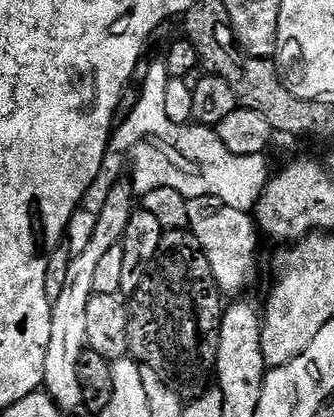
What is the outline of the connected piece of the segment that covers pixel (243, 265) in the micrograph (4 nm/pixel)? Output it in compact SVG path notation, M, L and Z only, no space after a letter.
M209 196L186 200L185 216L186 226L197 237L209 261L216 288L220 292L228 291L231 295L245 290L247 279L255 275L255 254L259 251L261 240L254 218L241 209L224 207Z

